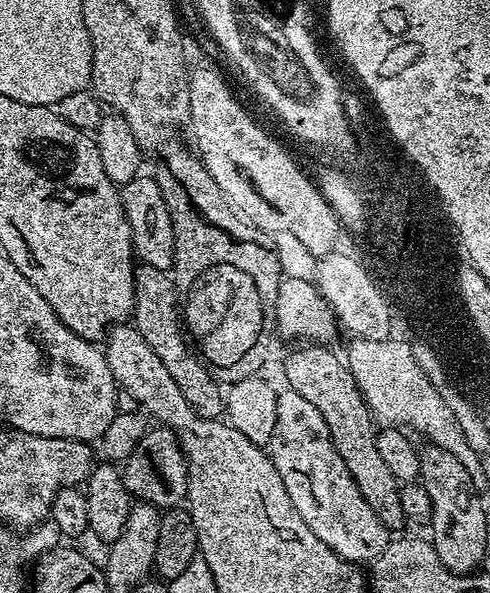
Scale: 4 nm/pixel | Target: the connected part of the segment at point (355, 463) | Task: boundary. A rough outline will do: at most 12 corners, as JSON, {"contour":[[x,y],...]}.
{"contour":[[305,344],[288,389],[327,420],[335,452],[390,531],[407,519],[375,415],[346,359]]}

